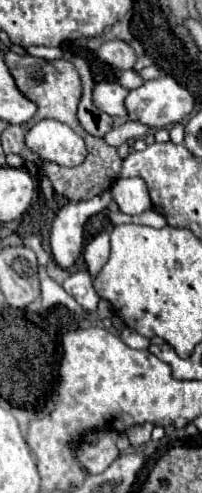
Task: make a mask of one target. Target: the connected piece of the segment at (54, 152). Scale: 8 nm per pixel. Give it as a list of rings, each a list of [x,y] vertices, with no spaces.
[[[44,119],[36,123],[28,135],[26,145],[44,161],[54,161],[60,166],[77,166],[86,159],[86,145],[66,123]]]

